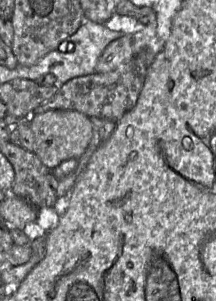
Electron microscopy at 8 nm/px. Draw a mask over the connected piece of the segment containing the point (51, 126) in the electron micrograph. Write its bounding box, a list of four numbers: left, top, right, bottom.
[29,110,92,170]

